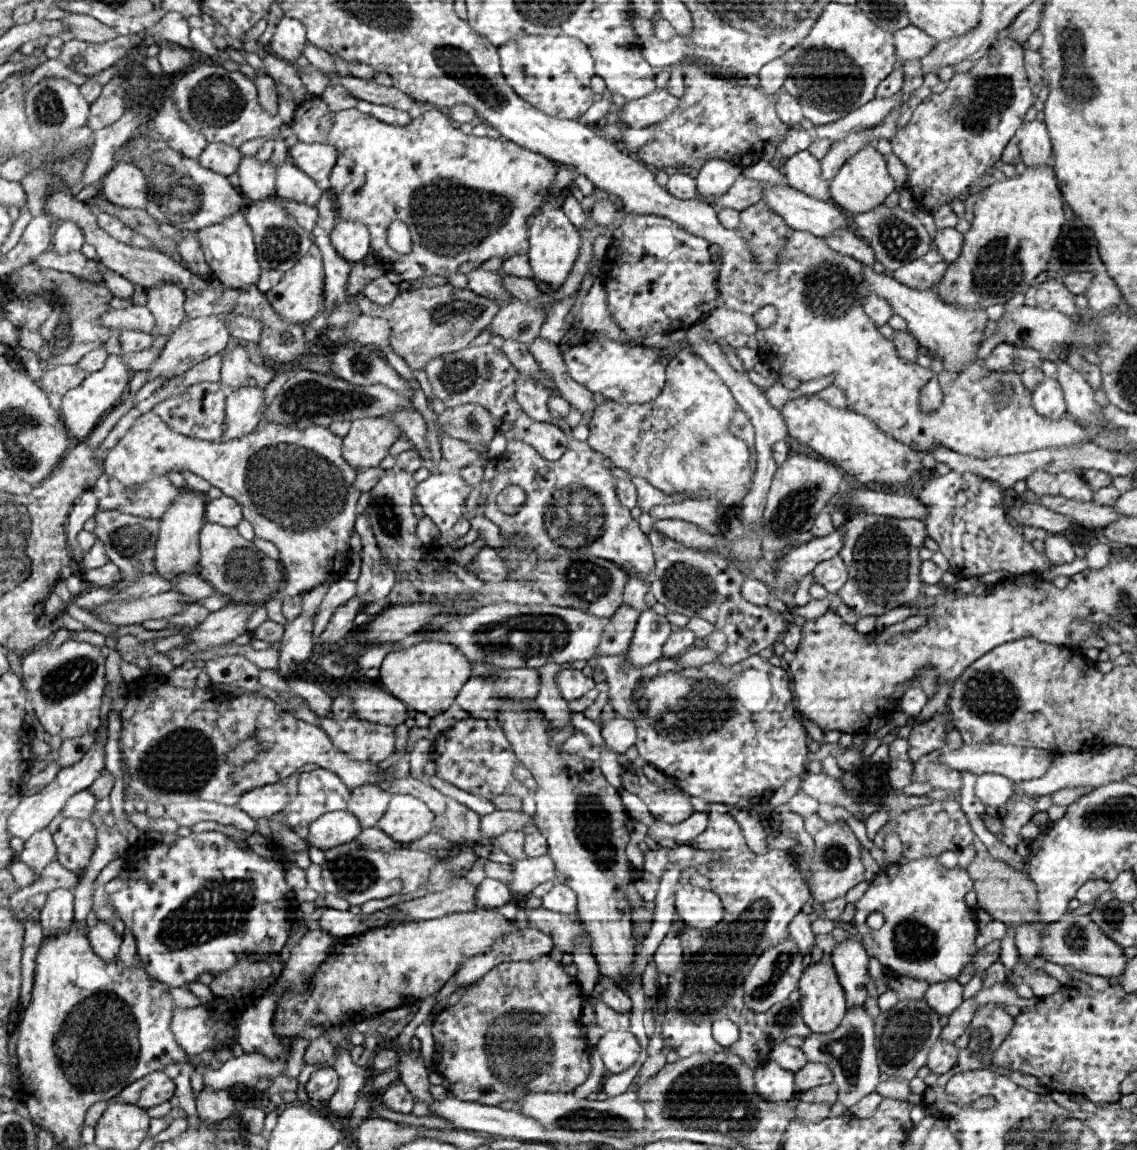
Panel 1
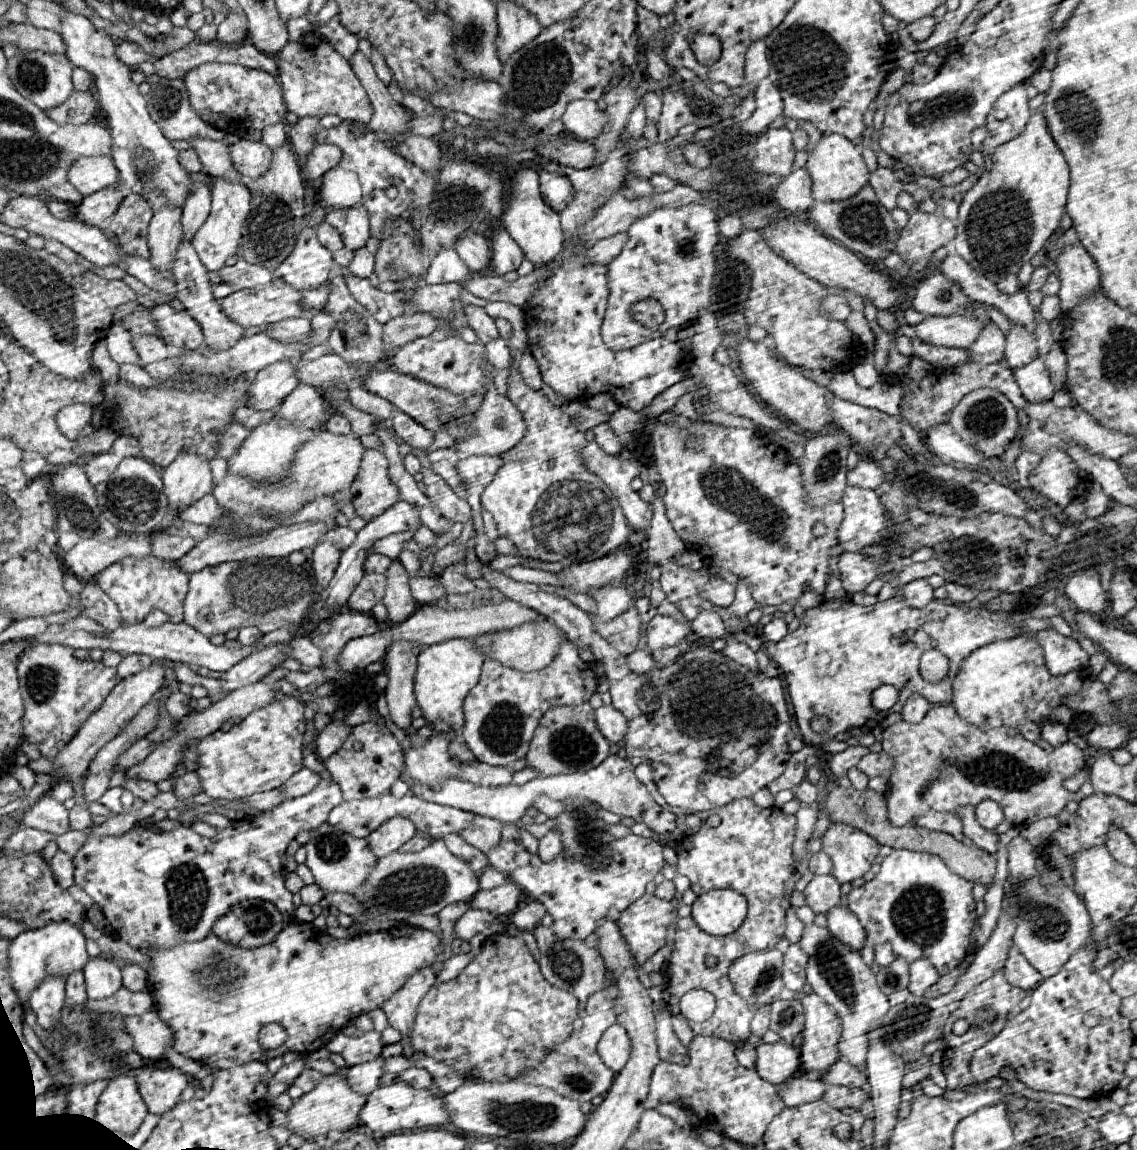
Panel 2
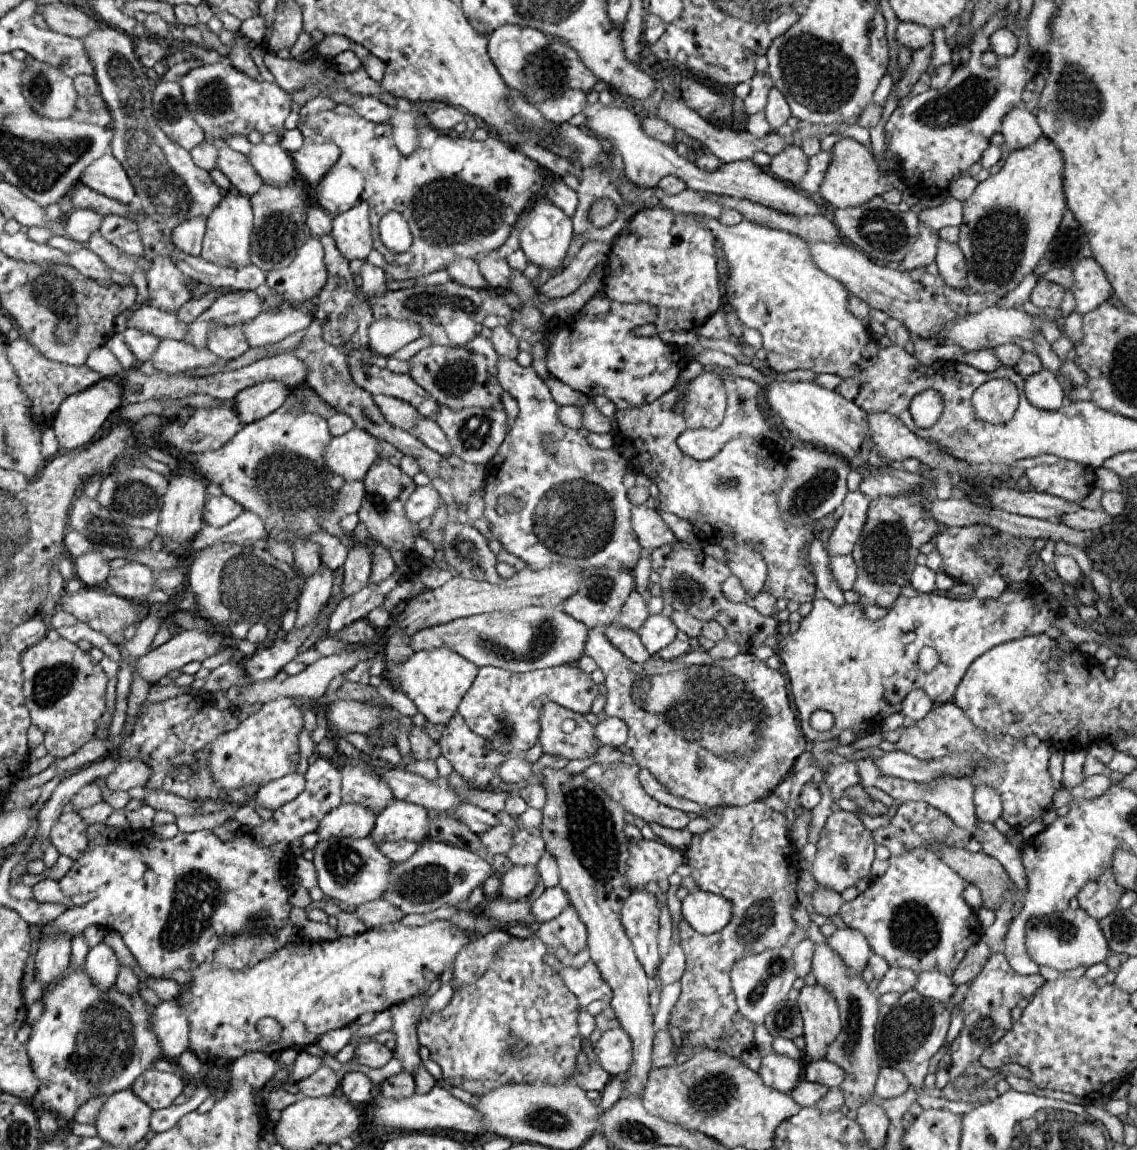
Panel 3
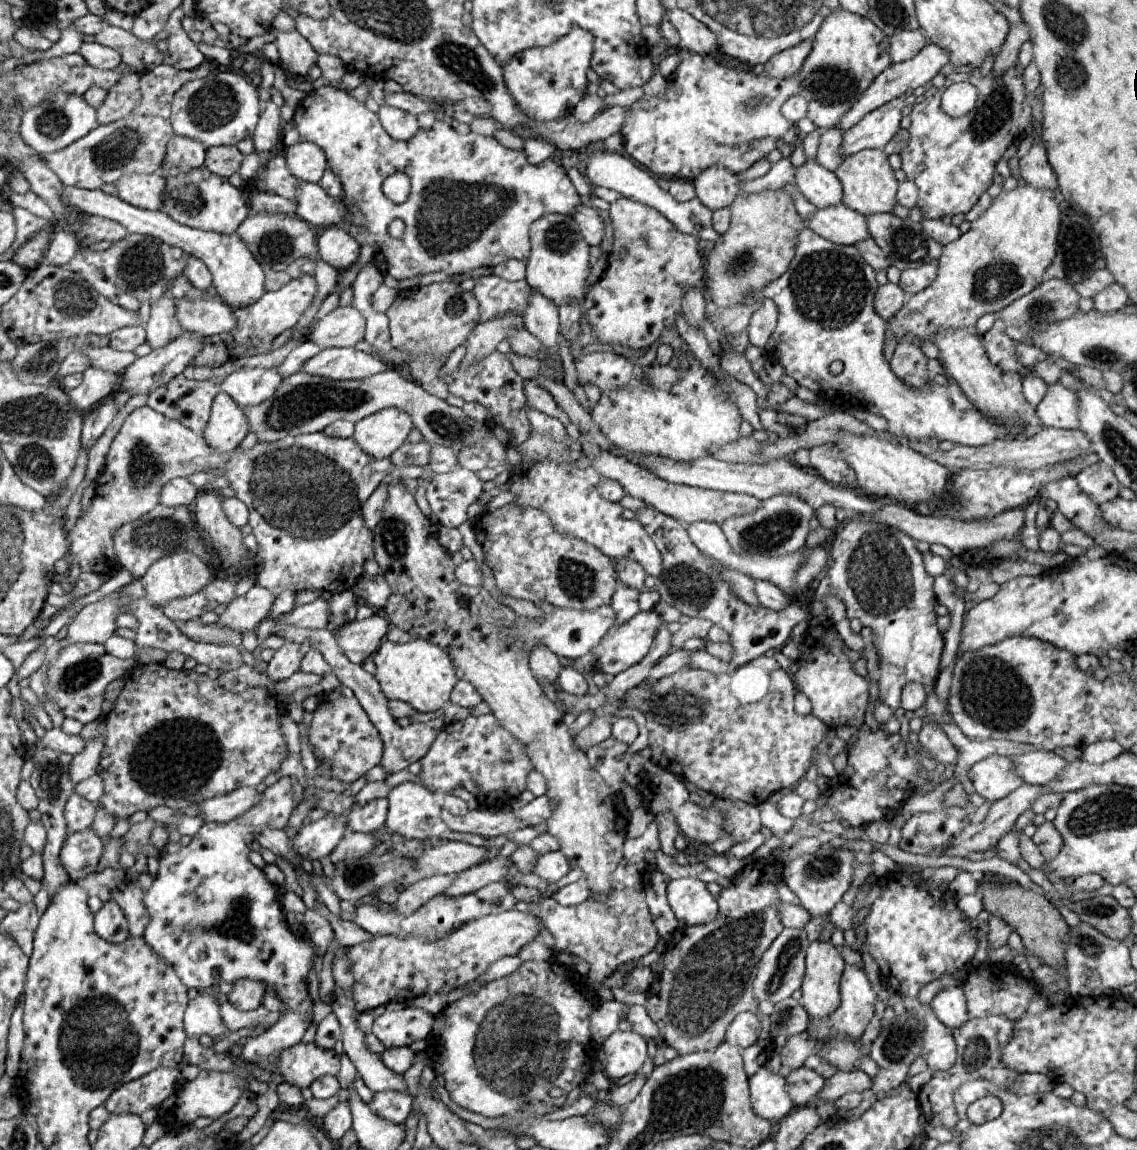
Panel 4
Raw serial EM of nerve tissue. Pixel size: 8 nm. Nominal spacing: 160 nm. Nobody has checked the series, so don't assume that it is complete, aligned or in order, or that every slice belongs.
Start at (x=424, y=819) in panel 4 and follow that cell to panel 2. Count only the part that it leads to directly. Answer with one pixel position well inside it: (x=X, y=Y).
(x=395, y=833)

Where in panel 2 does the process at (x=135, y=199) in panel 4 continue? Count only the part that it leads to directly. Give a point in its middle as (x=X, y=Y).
(x=90, y=175)

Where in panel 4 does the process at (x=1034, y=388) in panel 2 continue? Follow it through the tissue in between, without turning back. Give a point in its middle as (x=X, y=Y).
(x=1060, y=409)

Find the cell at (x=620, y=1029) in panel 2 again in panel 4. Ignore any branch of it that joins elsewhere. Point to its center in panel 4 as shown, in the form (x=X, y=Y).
(x=627, y=1051)

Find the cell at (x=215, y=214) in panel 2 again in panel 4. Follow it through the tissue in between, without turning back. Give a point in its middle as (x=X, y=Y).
(x=240, y=279)

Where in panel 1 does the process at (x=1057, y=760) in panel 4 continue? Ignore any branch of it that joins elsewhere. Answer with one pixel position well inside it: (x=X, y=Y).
(x=1018, y=764)

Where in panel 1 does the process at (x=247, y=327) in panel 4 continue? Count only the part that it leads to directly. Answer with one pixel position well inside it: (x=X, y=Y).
(x=300, y=297)

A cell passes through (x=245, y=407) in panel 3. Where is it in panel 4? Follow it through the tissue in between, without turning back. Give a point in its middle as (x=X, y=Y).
(x=228, y=426)

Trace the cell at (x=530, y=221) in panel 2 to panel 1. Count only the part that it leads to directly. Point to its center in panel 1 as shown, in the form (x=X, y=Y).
(x=555, y=243)

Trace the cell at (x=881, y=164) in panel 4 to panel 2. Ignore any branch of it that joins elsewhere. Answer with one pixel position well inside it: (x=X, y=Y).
(x=838, y=172)

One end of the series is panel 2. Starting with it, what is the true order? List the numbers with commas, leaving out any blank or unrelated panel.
2, 3, 1, 4

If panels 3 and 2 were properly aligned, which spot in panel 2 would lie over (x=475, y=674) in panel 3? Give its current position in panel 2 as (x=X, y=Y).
(x=475, y=674)

